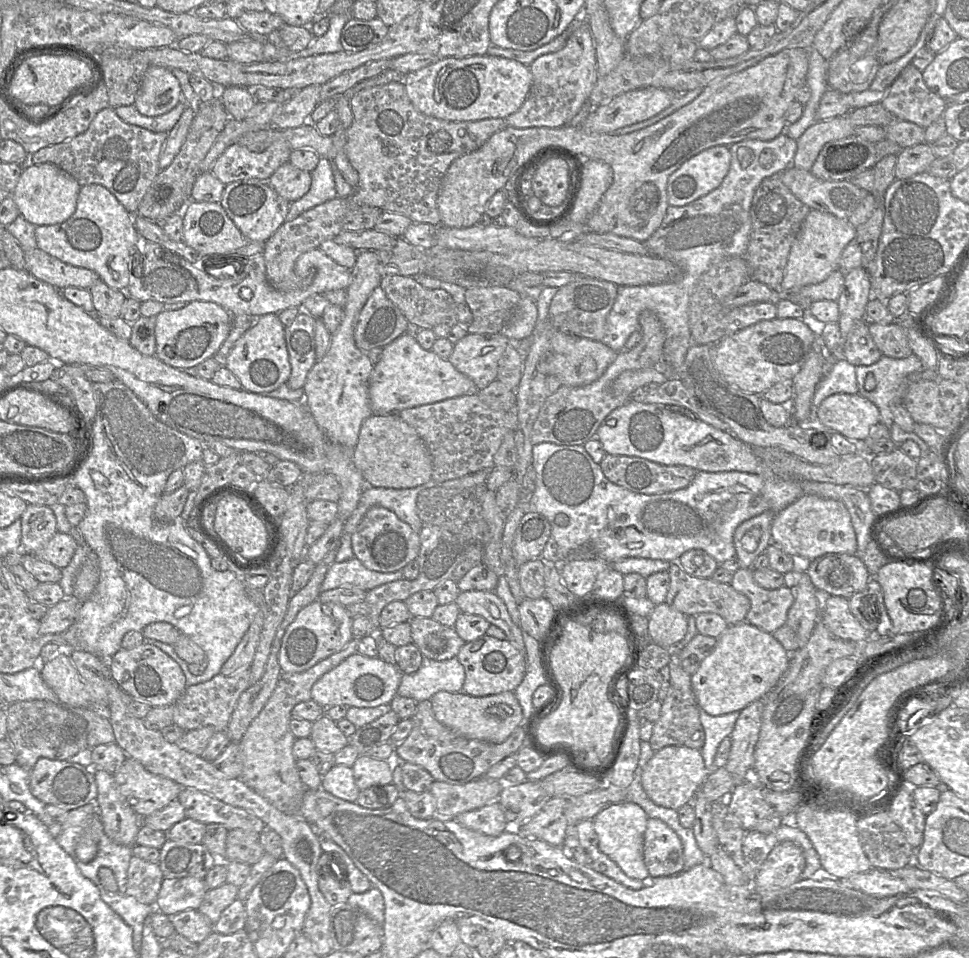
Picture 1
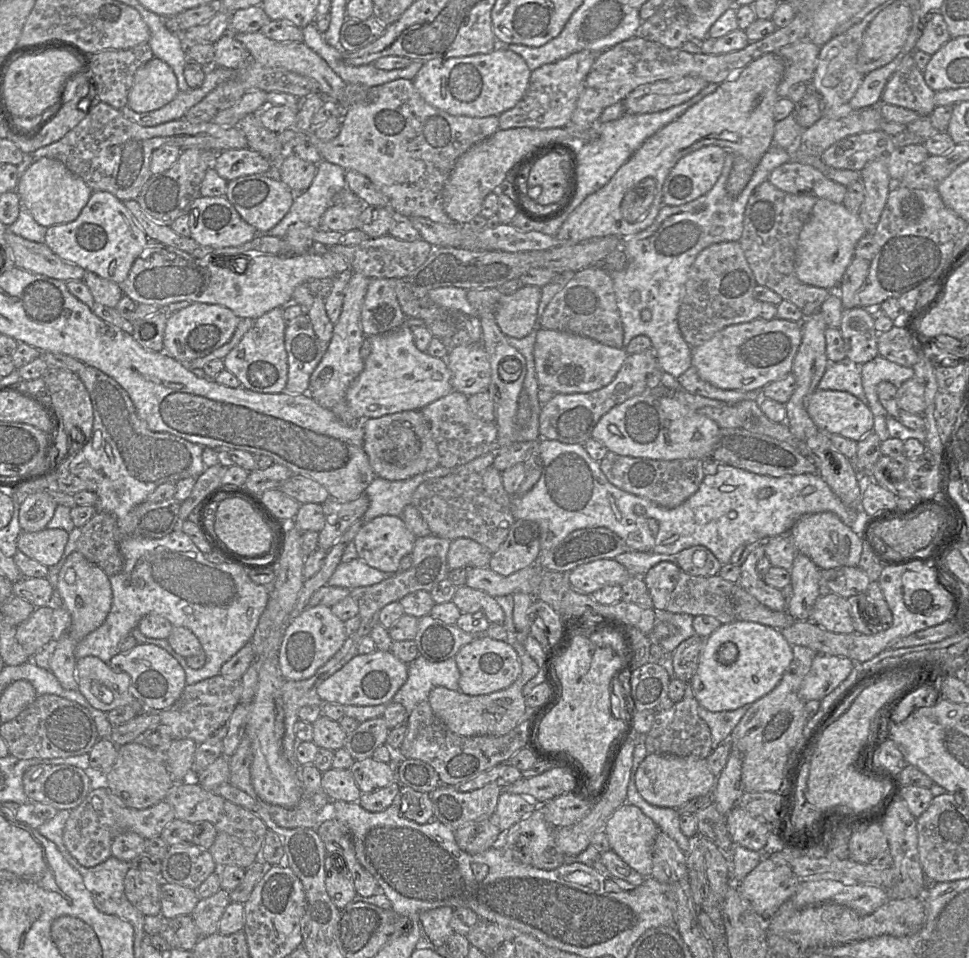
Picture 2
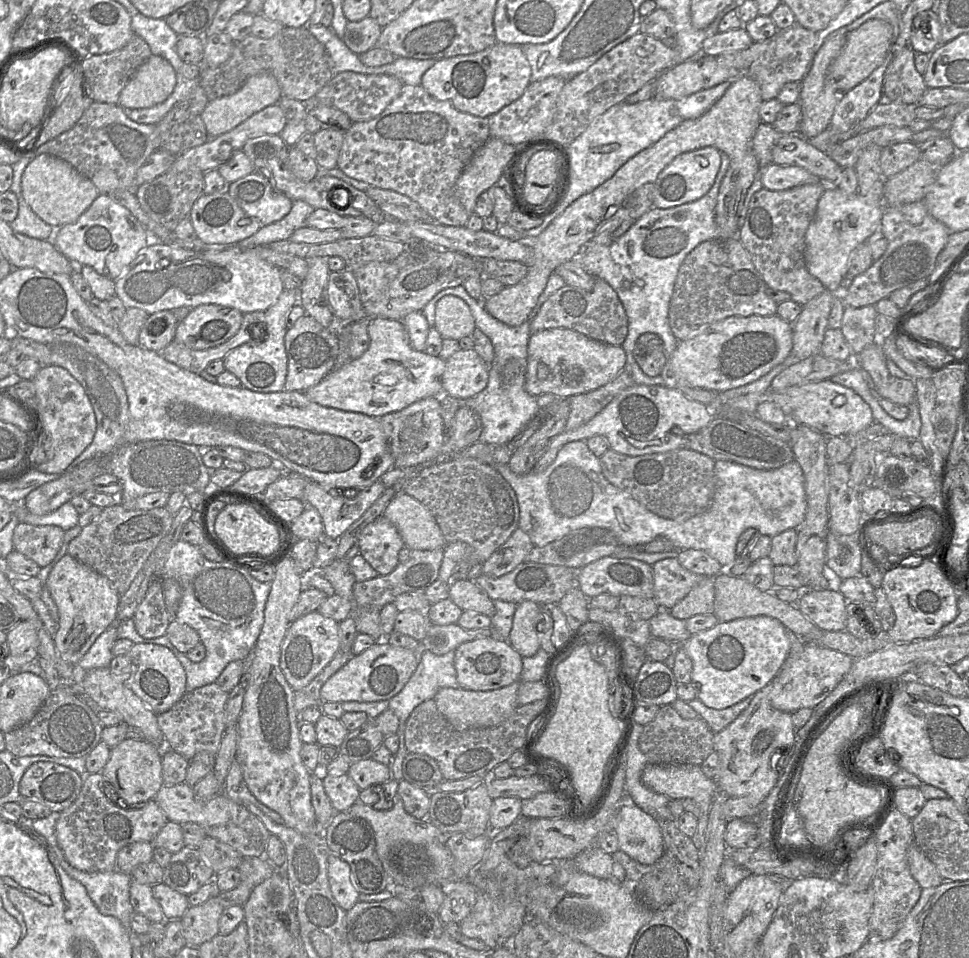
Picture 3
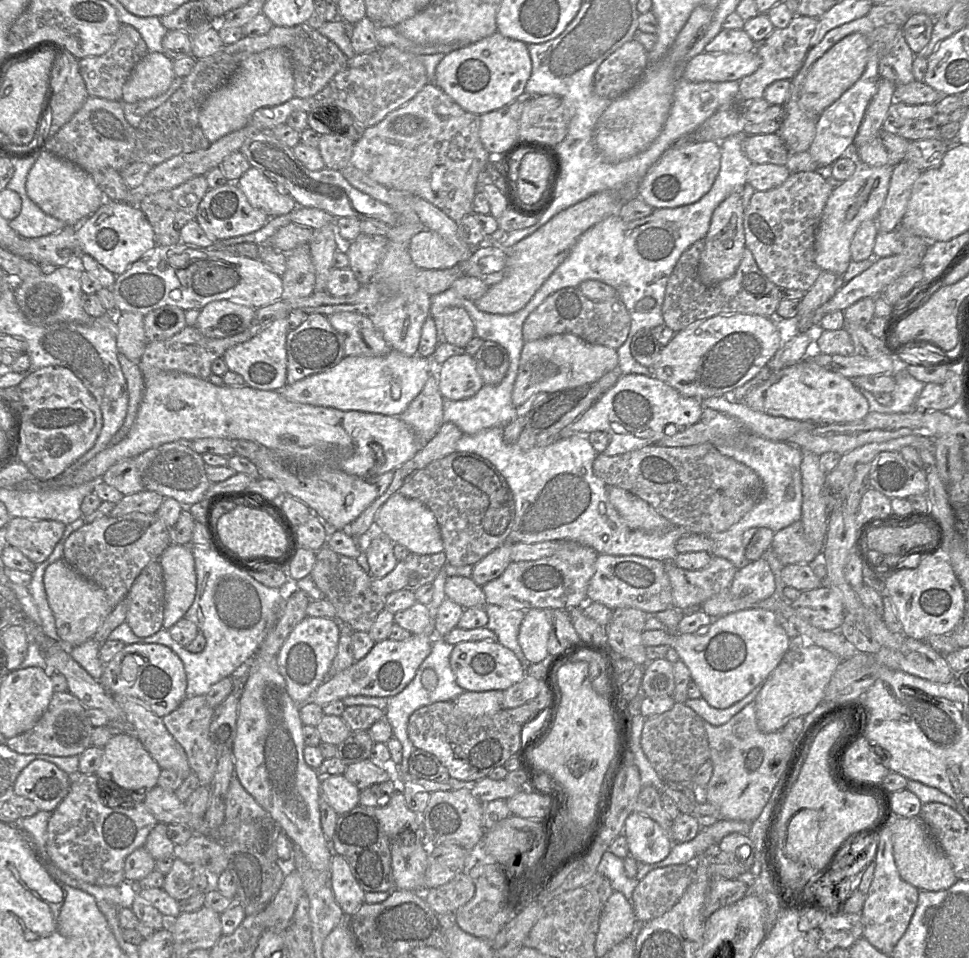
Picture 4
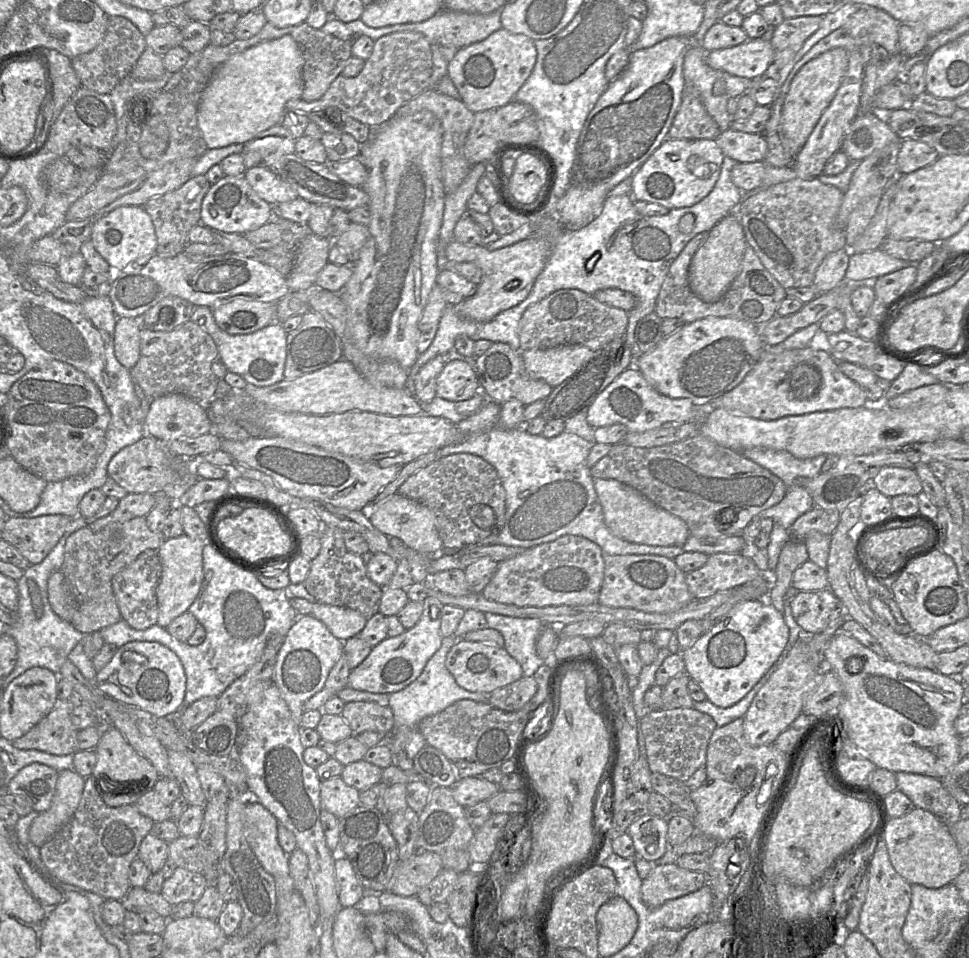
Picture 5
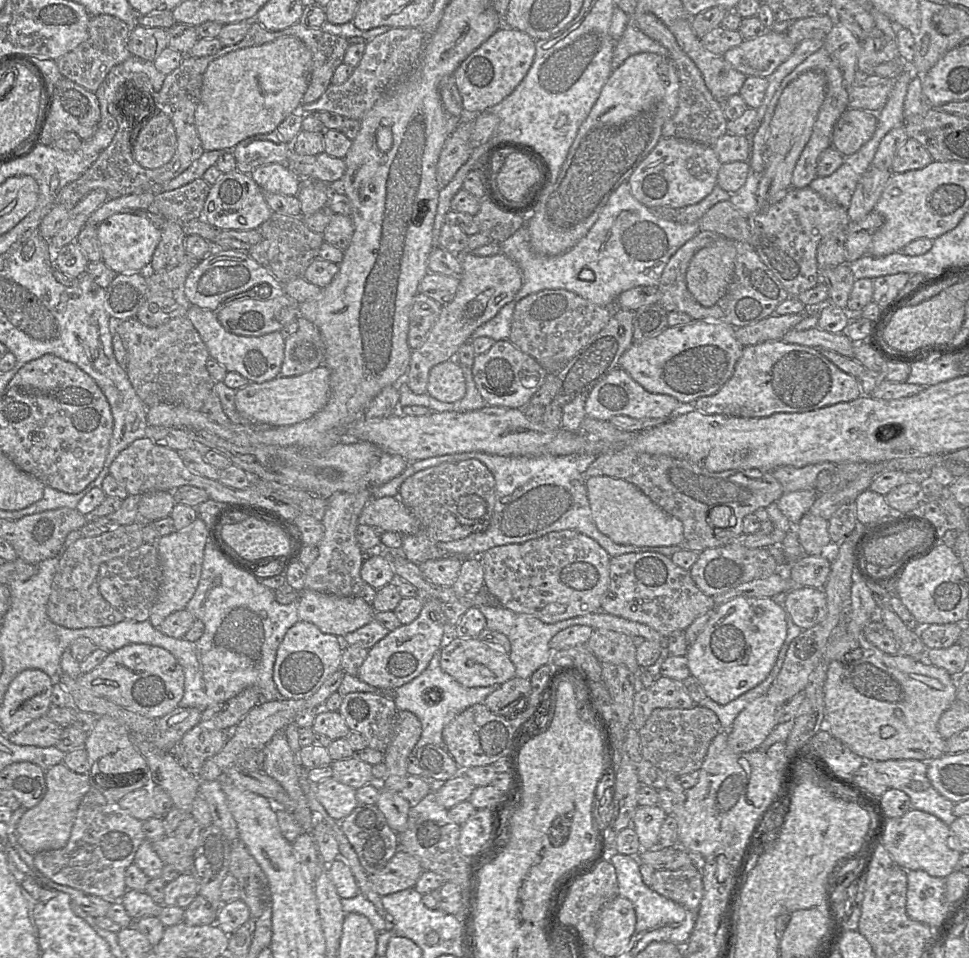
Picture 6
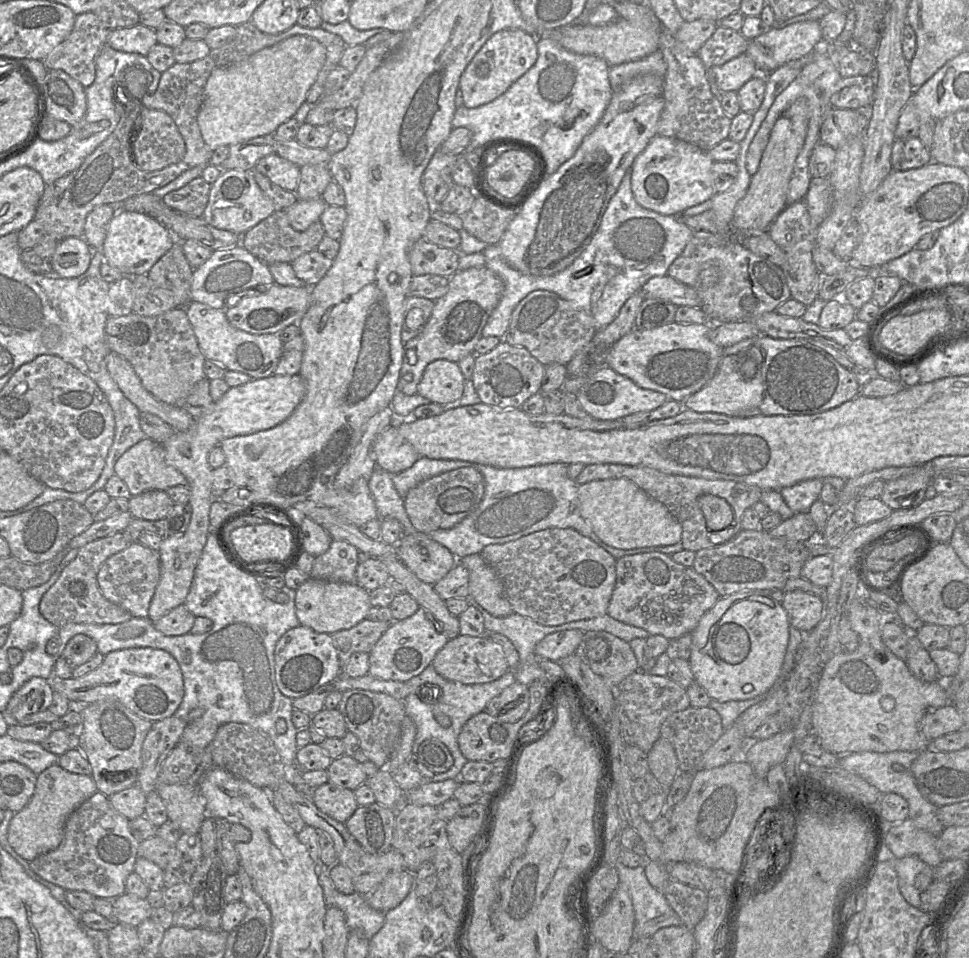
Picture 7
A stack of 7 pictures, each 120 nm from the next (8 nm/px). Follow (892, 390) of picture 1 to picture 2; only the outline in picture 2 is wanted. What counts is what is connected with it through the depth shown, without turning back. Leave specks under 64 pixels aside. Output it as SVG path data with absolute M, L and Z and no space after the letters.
M880 355L861 365L862 387L867 405L874 417L872 431L878 435L880 441L890 436L886 427L887 411L879 401L876 386L882 381L888 381L898 388L904 381L913 377L912 367L901 366Z

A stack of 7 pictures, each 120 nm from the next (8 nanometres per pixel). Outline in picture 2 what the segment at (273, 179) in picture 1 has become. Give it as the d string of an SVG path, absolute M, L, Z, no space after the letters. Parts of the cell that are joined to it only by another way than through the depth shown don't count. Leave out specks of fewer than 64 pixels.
M285 153L277 178L283 182L294 194L305 191L312 183L317 164L305 161L294 153Z

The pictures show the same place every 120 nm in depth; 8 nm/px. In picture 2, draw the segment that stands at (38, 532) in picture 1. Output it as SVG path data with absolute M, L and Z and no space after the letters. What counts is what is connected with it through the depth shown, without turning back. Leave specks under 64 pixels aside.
M45 491L28 495L21 504L19 525L24 532L44 530L54 516L56 501Z

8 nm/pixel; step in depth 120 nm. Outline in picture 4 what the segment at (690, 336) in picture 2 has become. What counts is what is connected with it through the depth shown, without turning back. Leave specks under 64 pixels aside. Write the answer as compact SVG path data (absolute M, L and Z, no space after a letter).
M705 238L694 242L678 259L666 286L662 315L664 324L679 332L704 319L719 314L750 314L776 318L780 297L777 285L771 282L758 267L752 252L745 249L736 272L715 285L704 285L699 277L698 266Z

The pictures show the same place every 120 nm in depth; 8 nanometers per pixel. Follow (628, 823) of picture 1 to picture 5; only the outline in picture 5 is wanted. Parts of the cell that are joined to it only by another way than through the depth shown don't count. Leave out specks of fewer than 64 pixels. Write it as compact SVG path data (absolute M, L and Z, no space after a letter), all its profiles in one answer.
M647 814L632 822L626 833L632 838L636 856L655 862L667 851L667 831L666 819Z

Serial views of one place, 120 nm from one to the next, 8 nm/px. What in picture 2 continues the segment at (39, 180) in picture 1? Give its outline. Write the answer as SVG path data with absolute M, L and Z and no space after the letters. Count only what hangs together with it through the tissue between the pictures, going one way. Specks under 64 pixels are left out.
M43 157L32 163L19 178L16 193L35 221L46 228L74 221L89 201L92 189L61 161Z

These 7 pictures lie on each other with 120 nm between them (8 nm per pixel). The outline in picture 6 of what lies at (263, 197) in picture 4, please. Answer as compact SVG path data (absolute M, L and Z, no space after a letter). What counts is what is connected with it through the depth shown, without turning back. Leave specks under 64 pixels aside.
M286 163L259 166L250 176L263 191L275 194L297 196L302 184L302 178Z

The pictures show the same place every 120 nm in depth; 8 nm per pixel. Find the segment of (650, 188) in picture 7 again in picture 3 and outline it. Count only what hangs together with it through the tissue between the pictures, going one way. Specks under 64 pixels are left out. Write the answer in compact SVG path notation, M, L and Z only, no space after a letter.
M711 146L678 155L658 175L653 186L653 207L667 209L693 202L713 186L721 166L721 152Z

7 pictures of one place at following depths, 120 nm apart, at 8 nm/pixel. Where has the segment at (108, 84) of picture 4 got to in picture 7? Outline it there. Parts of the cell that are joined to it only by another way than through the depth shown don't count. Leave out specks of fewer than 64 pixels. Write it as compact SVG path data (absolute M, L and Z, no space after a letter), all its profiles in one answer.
M93 12L76 15L73 29L67 39L41 61L48 70L62 70L87 88L95 80L95 60L100 50L107 45L109 32Z

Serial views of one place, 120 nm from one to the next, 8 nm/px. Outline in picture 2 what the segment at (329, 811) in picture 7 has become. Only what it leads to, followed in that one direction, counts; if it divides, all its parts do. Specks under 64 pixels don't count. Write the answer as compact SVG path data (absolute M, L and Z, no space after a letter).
M350 770L324 772L322 787L331 801L358 802L362 794Z

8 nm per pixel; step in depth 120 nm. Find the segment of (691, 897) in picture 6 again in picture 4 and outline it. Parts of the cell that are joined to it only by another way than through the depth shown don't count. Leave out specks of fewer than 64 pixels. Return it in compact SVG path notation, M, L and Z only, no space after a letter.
M675 864L650 871L632 894L638 921L648 922L669 911L693 880L693 864Z

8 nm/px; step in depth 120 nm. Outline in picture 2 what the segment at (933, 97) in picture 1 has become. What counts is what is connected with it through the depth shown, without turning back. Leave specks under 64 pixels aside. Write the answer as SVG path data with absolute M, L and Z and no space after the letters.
M907 54L888 80L881 95L881 102L929 117L936 108L934 95L935 91L926 84L913 54Z

